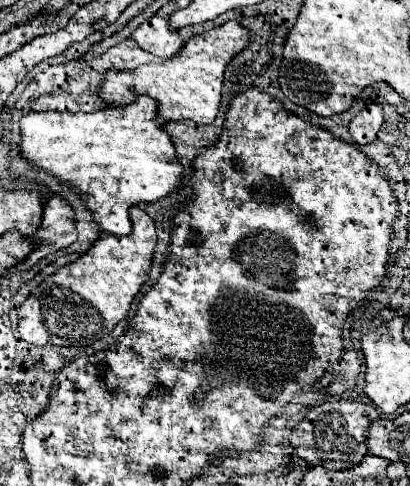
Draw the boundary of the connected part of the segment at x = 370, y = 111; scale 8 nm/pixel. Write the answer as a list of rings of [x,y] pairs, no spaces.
[[[367,103],[359,115],[349,123],[349,133],[357,143],[371,143],[383,123],[383,109],[379,103]]]

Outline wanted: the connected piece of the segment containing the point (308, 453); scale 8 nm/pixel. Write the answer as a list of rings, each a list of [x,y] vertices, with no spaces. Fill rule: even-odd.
[[[335,399],[327,401],[319,407],[311,407],[305,419],[291,429],[289,443],[301,459],[305,459],[309,465],[321,465],[325,469],[349,469],[361,463],[361,459],[367,455],[365,447],[365,435],[371,421],[375,421],[379,413],[373,405],[349,401],[349,399]]]

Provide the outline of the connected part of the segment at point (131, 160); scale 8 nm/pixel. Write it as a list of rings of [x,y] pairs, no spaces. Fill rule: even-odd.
[[[139,95],[129,105],[109,105],[95,113],[27,113],[21,119],[21,157],[57,181],[77,189],[103,233],[129,235],[129,207],[165,197],[179,185],[181,163],[155,117],[157,103]]]

